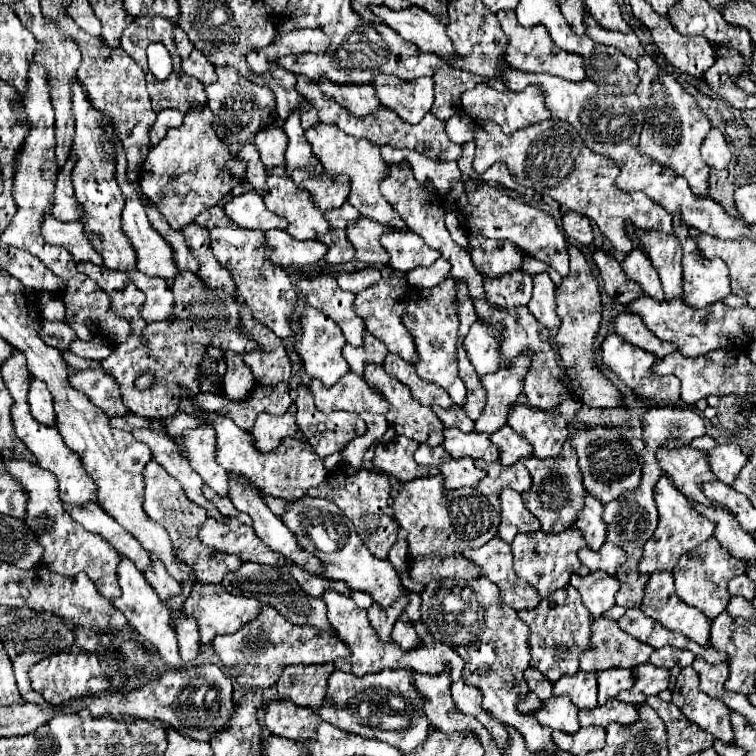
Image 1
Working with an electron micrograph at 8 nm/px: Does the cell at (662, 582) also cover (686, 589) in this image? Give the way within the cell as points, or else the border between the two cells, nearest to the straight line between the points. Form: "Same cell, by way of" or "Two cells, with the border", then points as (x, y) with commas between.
Two cells, with the border (672, 571), (678, 598), (688, 606), (700, 610), (711, 621)

